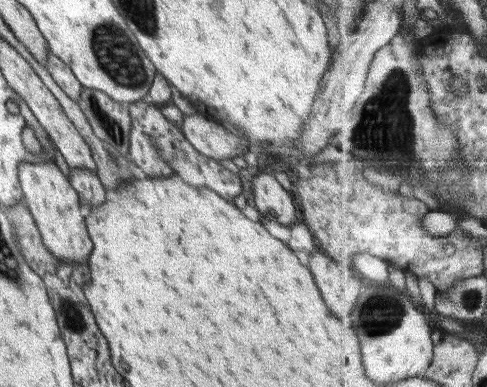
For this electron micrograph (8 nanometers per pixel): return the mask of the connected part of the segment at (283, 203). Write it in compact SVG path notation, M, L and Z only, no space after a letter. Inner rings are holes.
M255 171L252 182L254 200L260 215L286 226L297 221L292 195L283 189L271 172Z

